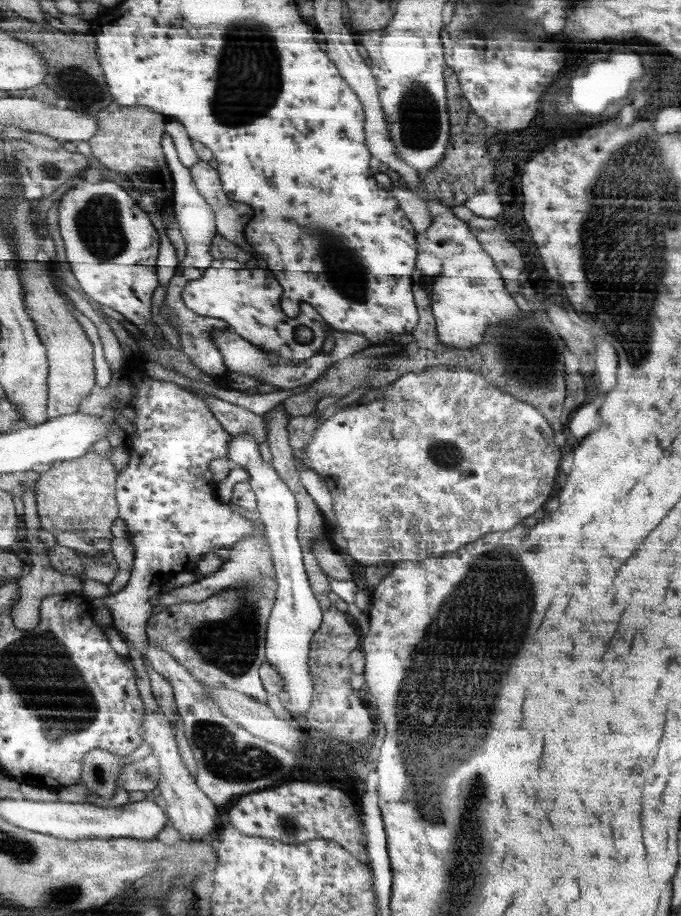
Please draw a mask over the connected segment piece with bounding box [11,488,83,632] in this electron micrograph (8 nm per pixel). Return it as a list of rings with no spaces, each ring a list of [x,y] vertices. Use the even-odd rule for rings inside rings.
[[[23,488],[17,492],[21,498],[23,498],[23,508],[25,508],[25,528],[27,528],[27,540],[33,544],[33,552],[31,552],[31,566],[29,566],[29,572],[19,578],[19,588],[21,588],[21,598],[19,602],[15,604],[13,608],[13,622],[19,630],[23,632],[31,632],[31,630],[37,630],[37,626],[41,626],[41,606],[43,606],[43,600],[47,596],[57,596],[57,594],[69,594],[69,592],[75,592],[75,594],[81,594],[83,592],[83,580],[79,578],[73,578],[73,576],[63,576],[59,574],[53,566],[51,566],[51,560],[49,560],[49,548],[47,544],[37,536],[37,532],[43,528],[43,522],[41,522],[41,516],[39,516],[39,500],[35,498],[37,494],[33,492],[33,488]]]

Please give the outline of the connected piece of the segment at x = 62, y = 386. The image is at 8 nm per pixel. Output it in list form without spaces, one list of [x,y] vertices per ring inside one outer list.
[[[51,286],[43,288],[29,288],[27,290],[27,308],[31,316],[37,322],[39,336],[43,338],[43,344],[47,346],[47,356],[51,362],[51,398],[49,398],[49,418],[63,418],[81,412],[81,404],[95,392],[95,366],[93,366],[93,344],[89,336],[85,334],[83,326],[77,322],[77,318],[69,312],[69,308],[61,302],[59,290]]]

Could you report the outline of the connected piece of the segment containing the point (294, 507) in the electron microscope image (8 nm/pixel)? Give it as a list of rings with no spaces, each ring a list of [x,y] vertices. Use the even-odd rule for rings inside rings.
[[[235,434],[231,440],[231,454],[227,456],[231,466],[243,466],[249,474],[249,484],[253,484],[253,490],[259,498],[257,512],[261,514],[261,522],[267,528],[267,540],[273,550],[271,558],[275,560],[277,570],[277,582],[279,582],[279,598],[275,600],[275,608],[269,622],[267,632],[267,660],[277,668],[285,682],[285,708],[289,716],[309,716],[309,708],[313,708],[315,698],[315,678],[311,674],[311,648],[313,638],[321,630],[325,612],[313,594],[311,578],[307,574],[305,566],[305,552],[299,538],[299,500],[297,494],[291,490],[291,486],[281,478],[281,474],[275,470],[273,464],[267,464],[259,450],[259,438],[251,434]]]

